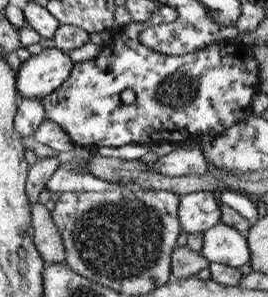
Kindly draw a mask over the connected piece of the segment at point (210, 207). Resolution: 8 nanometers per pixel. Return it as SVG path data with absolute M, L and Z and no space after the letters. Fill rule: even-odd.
M203 191L180 194L176 216L180 220L181 231L203 233L220 223L220 206L216 197L216 194Z

